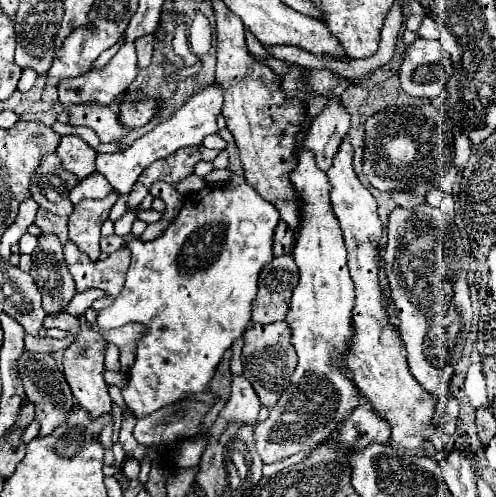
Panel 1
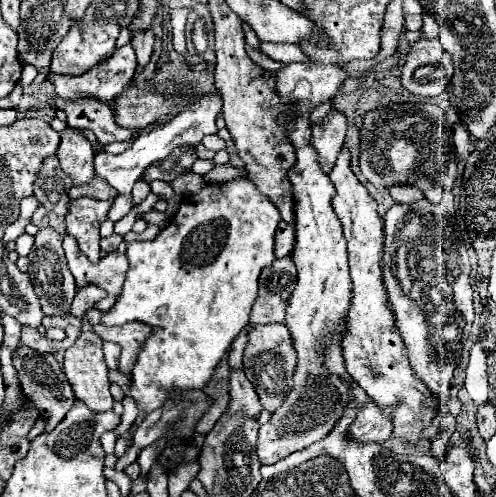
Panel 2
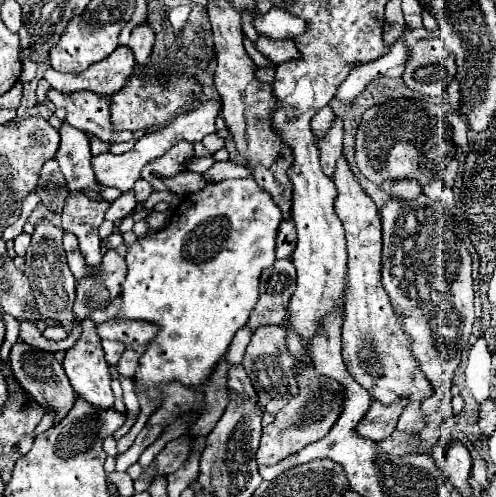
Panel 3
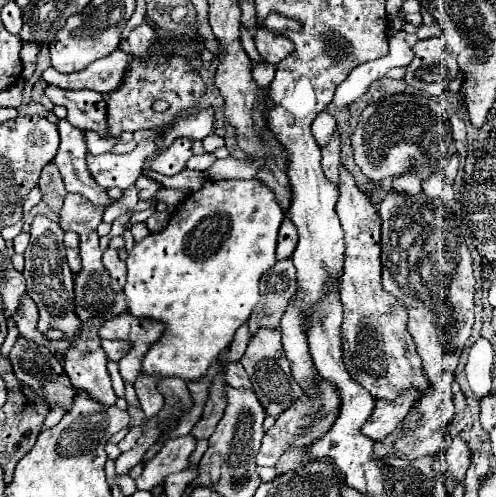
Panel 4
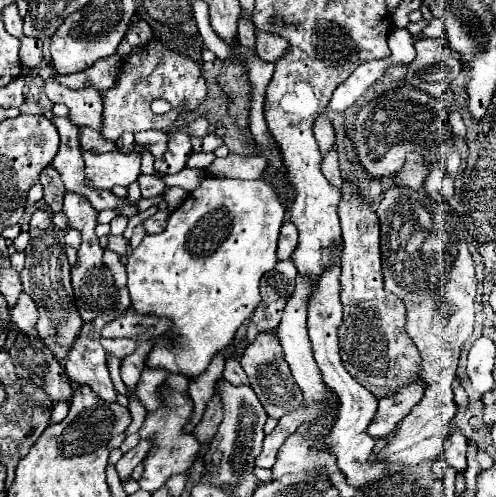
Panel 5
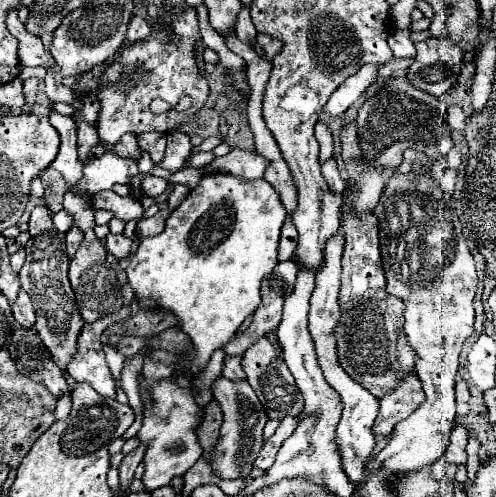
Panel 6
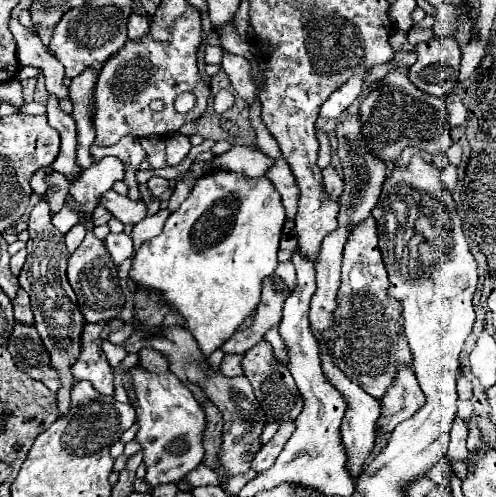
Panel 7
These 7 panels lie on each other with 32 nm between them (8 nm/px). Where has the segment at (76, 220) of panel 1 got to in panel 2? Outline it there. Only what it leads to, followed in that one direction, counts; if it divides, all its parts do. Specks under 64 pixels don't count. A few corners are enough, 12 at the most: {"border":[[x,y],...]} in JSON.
{"border":[[114,198],[72,200],[66,230],[100,260],[100,224]]}

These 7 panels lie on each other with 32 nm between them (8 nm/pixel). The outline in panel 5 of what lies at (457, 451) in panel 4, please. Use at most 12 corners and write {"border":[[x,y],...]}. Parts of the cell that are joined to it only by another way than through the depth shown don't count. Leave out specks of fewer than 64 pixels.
{"border":[[450,436],[444,450],[446,462],[456,474],[466,472],[466,438]]}

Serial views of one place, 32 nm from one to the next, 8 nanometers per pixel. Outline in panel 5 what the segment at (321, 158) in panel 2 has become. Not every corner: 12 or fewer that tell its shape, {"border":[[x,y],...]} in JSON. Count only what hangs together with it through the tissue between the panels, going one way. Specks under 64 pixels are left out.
{"border":[[336,144],[322,158],[322,172],[330,184],[340,188]]}

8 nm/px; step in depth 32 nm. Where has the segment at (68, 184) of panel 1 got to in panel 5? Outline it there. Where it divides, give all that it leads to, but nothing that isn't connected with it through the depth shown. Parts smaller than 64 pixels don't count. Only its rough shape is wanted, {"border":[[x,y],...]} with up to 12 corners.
{"border":[[56,168],[40,174],[44,202],[60,212],[66,188]]}

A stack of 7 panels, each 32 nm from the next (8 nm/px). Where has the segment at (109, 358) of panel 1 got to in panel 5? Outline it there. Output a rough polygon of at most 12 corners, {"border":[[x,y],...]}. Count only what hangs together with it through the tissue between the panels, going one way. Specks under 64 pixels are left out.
{"border":[[100,340],[104,350],[124,358],[136,350],[134,340]]}

